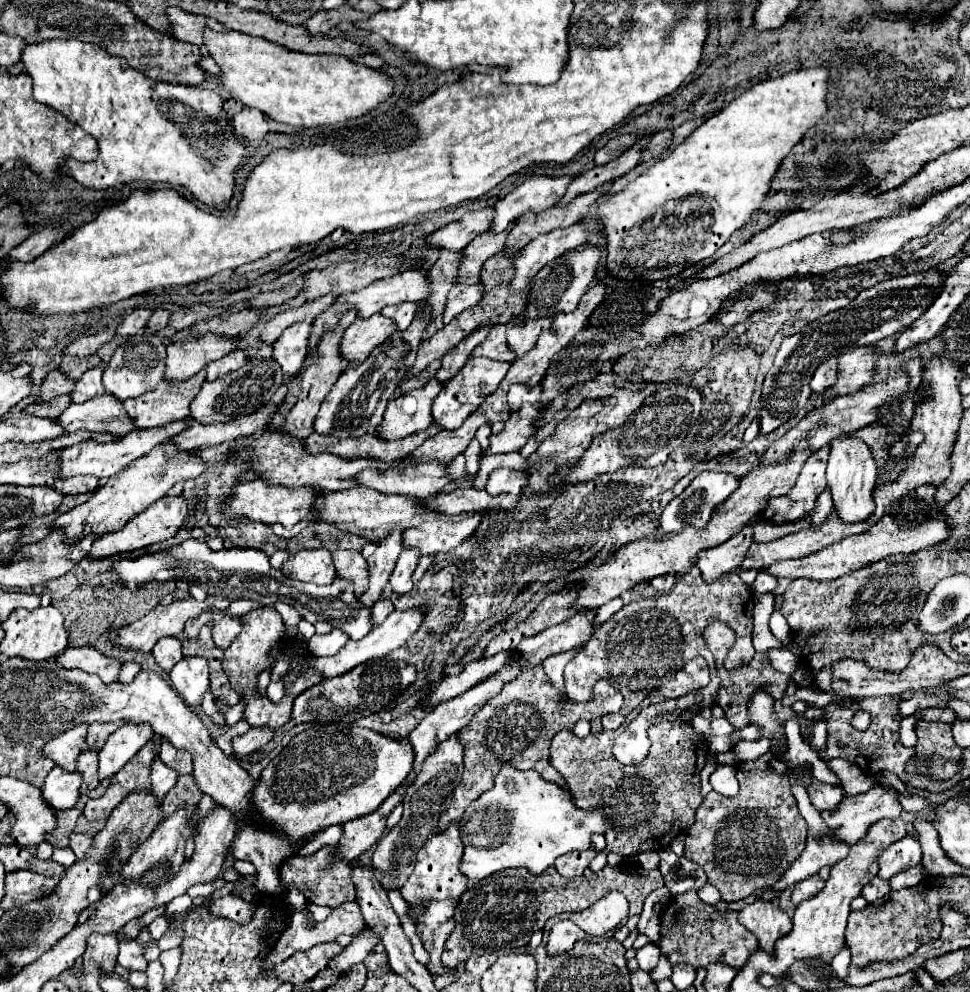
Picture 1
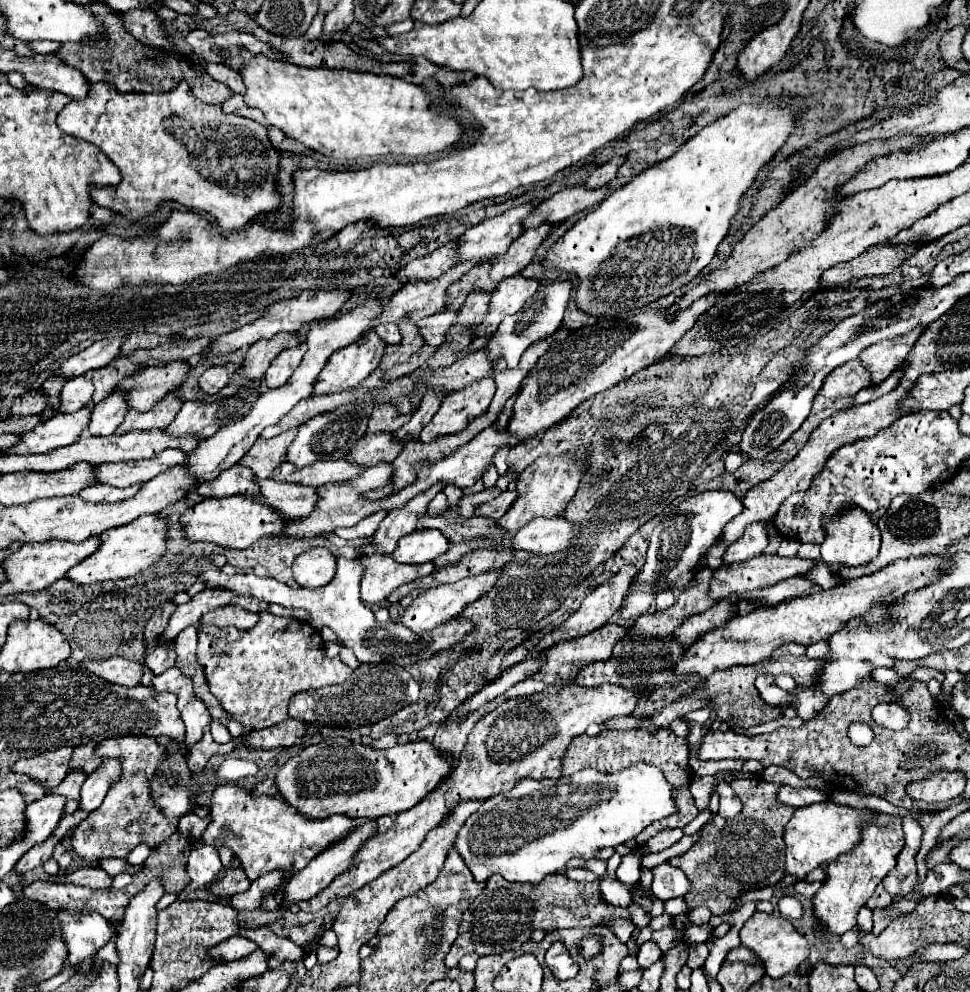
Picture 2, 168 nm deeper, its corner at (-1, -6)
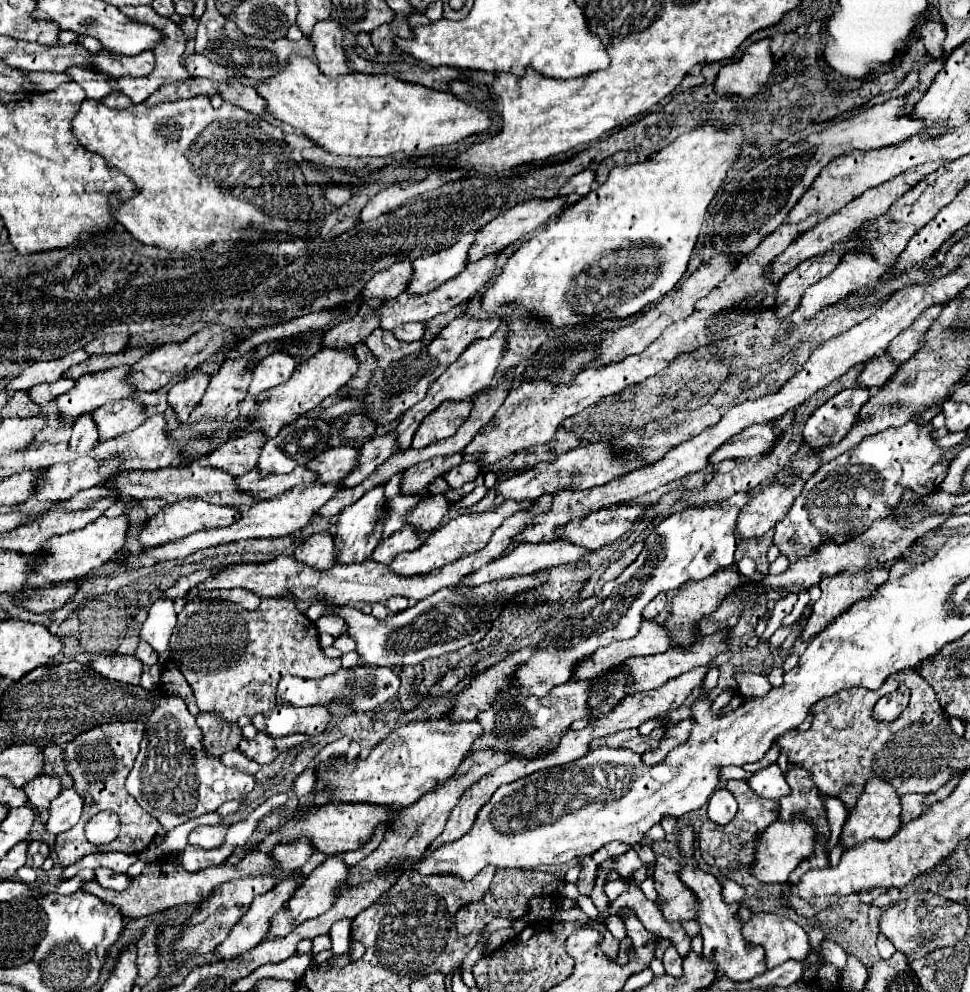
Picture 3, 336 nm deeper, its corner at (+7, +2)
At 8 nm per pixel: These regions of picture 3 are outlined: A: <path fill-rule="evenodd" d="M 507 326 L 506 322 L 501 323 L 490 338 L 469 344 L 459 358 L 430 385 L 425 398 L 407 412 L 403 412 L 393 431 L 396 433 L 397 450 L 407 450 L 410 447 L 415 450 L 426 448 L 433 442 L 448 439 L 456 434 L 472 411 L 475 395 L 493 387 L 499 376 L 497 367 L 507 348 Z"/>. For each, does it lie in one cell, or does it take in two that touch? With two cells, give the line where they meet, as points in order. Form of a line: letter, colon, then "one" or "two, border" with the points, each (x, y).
A: two, border (471, 400), (446, 401), (434, 409), (419, 424), (411, 440), (411, 446)

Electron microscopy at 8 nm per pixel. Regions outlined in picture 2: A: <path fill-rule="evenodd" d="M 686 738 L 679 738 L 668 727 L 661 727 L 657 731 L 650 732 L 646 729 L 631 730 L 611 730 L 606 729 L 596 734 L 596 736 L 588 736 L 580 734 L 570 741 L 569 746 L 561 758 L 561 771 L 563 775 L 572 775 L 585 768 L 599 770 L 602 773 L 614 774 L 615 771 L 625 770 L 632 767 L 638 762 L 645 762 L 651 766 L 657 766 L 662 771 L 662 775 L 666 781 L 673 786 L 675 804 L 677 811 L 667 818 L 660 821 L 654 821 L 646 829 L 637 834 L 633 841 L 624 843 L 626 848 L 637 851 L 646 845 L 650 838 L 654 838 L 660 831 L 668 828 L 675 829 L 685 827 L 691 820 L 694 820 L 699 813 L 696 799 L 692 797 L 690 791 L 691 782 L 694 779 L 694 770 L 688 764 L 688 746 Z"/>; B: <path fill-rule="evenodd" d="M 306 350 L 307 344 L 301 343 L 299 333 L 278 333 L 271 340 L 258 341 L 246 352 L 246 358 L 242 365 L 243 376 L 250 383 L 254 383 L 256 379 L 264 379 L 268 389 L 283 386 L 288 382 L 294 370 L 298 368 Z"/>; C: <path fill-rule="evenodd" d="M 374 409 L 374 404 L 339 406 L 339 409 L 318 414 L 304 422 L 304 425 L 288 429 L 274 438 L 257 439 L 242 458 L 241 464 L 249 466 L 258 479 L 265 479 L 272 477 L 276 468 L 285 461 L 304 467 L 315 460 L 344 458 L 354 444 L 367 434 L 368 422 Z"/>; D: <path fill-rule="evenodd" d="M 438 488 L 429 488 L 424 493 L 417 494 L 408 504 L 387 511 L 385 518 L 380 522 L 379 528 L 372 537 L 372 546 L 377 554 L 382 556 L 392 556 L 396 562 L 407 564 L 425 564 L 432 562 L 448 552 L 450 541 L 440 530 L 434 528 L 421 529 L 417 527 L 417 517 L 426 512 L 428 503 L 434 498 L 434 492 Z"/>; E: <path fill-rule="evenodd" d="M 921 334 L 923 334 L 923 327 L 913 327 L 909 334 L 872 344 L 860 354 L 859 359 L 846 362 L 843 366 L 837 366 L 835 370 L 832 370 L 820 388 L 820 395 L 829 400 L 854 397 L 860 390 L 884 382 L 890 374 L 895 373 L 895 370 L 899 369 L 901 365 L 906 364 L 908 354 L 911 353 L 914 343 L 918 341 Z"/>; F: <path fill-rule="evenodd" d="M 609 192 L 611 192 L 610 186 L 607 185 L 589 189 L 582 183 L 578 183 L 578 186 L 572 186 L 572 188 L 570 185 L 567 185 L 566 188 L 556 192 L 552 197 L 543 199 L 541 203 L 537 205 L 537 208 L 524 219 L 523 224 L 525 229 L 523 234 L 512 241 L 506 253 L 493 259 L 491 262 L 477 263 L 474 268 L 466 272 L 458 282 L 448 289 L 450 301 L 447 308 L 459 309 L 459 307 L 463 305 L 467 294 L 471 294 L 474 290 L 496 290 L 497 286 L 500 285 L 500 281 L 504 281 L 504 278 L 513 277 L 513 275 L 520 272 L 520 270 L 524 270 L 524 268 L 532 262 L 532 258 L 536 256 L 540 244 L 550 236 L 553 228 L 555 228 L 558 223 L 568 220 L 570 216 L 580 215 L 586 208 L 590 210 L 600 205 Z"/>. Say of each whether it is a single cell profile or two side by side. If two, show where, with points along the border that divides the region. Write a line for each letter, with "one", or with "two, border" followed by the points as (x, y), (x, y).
A: one
B: two, border (300, 343), (285, 347), (269, 363), (265, 370), (264, 378)
C: two, border (298, 427), (295, 437), (284, 452), (285, 460)
D: two, border (417, 528), (404, 535), (397, 542), (391, 555)
E: two, border (860, 359), (860, 362), (869, 374), (871, 384)
F: two, border (555, 225), (545, 222), (525, 229)

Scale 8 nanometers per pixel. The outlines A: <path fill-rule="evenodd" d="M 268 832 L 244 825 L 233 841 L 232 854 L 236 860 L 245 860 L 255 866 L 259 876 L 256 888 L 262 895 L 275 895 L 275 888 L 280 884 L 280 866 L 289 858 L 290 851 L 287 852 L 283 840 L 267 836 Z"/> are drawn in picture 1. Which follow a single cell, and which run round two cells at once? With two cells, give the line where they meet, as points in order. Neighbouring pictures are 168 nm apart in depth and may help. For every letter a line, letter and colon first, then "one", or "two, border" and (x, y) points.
A: one

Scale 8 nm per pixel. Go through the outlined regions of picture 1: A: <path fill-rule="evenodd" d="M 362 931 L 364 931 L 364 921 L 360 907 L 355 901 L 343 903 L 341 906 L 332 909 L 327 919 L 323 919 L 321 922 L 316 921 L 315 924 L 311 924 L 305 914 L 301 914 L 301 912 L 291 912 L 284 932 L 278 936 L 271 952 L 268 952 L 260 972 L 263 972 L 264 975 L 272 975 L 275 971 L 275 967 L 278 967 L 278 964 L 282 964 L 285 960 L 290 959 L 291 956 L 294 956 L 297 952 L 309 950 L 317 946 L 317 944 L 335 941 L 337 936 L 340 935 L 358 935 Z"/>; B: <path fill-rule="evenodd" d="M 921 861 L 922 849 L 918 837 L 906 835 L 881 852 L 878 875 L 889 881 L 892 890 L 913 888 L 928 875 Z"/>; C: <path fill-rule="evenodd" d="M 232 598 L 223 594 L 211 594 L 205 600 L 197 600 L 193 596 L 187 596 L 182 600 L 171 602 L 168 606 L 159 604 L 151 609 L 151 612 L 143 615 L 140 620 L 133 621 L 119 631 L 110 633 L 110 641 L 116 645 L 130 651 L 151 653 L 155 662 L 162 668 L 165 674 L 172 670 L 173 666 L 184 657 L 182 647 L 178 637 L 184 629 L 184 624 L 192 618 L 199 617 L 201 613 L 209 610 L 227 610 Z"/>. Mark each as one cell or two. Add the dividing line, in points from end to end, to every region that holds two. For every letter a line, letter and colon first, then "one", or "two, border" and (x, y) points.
A: one
B: two, border (920, 864), (913, 865), (896, 873), (887, 880)
C: two, border (177, 637), (164, 635), (154, 644), (150, 652)

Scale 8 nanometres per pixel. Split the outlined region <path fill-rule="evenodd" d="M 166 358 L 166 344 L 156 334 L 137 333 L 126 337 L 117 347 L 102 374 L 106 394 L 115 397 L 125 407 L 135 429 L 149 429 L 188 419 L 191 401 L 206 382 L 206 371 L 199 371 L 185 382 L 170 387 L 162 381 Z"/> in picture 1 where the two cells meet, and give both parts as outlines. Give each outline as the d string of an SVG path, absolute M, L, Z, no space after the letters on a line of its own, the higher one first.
M137 333L126 337L117 347L108 366L102 374L102 383L106 394L115 397L120 403L140 394L155 390L162 381L166 358L166 344L156 334Z
M199 371L185 382L170 387L161 381L155 390L123 402L135 429L149 429L188 419L191 401L206 382L206 371Z

